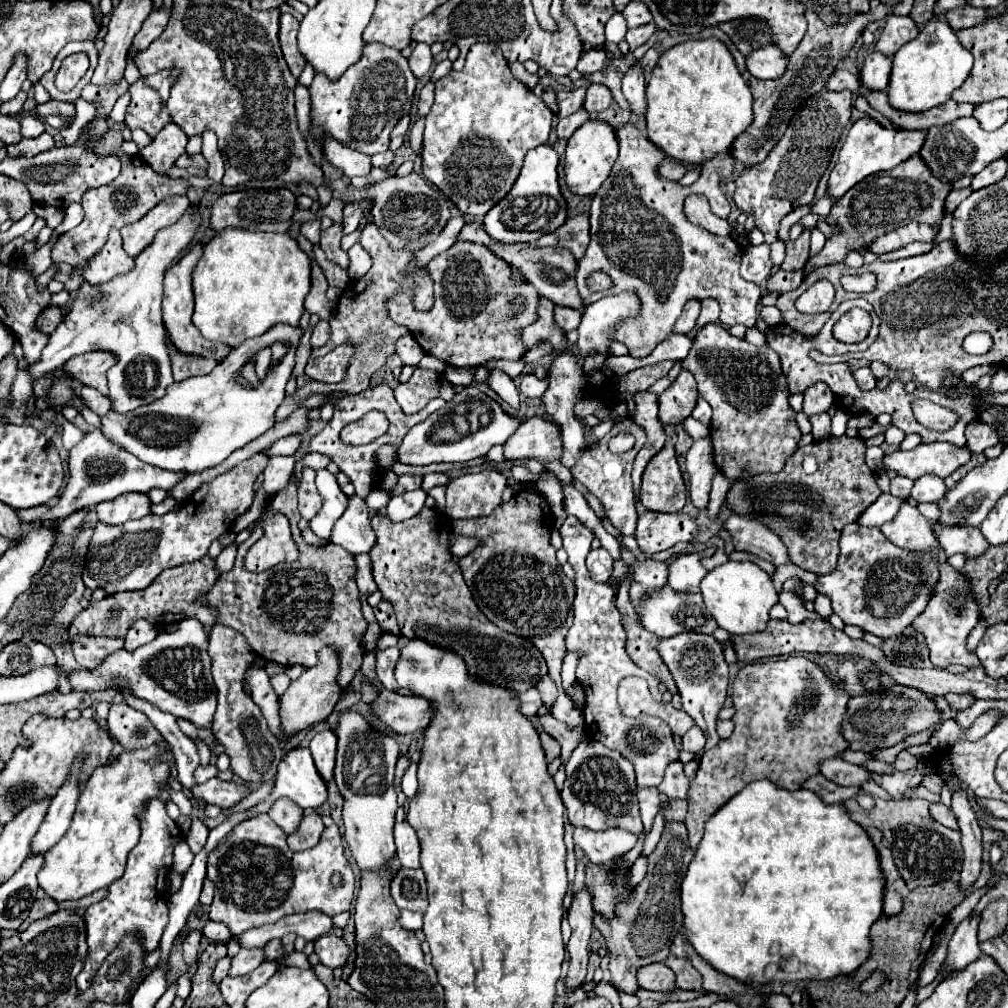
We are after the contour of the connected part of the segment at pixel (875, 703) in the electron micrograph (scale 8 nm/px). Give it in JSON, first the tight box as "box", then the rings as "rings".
{"box":[843,684,939,752],"rings":[[[895,684],[889,690],[863,694],[849,698],[847,718],[843,718],[843,738],[847,738],[851,750],[873,752],[875,748],[889,748],[897,742],[903,742],[907,736],[921,732],[925,728],[935,728],[939,724],[939,712],[923,692],[907,686]]]}

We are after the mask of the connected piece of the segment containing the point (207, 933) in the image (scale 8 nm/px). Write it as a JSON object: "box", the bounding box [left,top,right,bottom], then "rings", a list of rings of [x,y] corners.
{"box":[202,920,231,942],"rings":[[[213,920],[205,924],[202,934],[209,942],[227,942],[227,938],[231,936],[227,926],[223,926],[221,922],[213,922]]]}

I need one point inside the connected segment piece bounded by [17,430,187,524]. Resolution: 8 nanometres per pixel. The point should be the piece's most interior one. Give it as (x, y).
(99, 471)

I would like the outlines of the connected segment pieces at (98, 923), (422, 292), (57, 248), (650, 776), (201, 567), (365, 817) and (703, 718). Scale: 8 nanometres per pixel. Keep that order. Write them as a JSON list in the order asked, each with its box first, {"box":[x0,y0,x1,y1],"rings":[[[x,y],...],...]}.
[{"box":[77,798,181,990],"rings":[[[157,798],[147,802],[147,806],[139,812],[141,838],[137,846],[131,850],[123,876],[109,886],[109,896],[97,904],[91,904],[85,912],[87,922],[87,944],[89,954],[85,958],[85,966],[77,976],[77,988],[87,990],[91,978],[99,970],[105,956],[121,942],[125,934],[139,932],[143,938],[143,946],[155,950],[159,946],[159,938],[167,926],[167,898],[165,894],[165,878],[169,874],[173,862],[173,848],[181,840],[179,826],[167,816],[165,804]]]},{"box":[277,222,433,422],"rings":[[[371,222],[361,232],[360,243],[371,254],[371,260],[373,260],[373,266],[371,266],[371,272],[369,276],[361,278],[359,282],[353,284],[353,302],[339,302],[339,308],[335,312],[335,316],[329,320],[330,324],[330,338],[329,342],[323,346],[323,348],[317,348],[313,350],[313,356],[323,356],[327,354],[329,350],[341,346],[341,344],[353,344],[355,346],[355,358],[349,360],[349,366],[347,366],[347,374],[343,378],[343,382],[339,384],[326,384],[319,383],[311,380],[307,383],[307,386],[303,388],[297,388],[297,392],[293,396],[287,396],[283,400],[283,404],[279,406],[277,410],[277,422],[285,420],[291,412],[295,412],[299,408],[299,402],[307,400],[307,396],[311,396],[311,393],[323,393],[330,394],[337,392],[337,390],[343,390],[343,392],[349,392],[349,394],[355,394],[355,392],[363,392],[369,388],[369,380],[371,376],[385,364],[385,360],[395,354],[395,342],[409,334],[409,330],[405,326],[399,326],[395,322],[391,322],[389,318],[389,312],[387,312],[387,298],[399,290],[399,288],[411,288],[413,292],[413,304],[423,308],[431,308],[433,306],[433,284],[431,284],[431,278],[427,278],[427,272],[425,268],[417,272],[417,276],[407,276],[403,278],[401,272],[407,268],[407,264],[413,260],[413,254],[407,252],[407,250],[393,250],[389,246],[389,242],[383,238],[383,234],[379,232],[379,228],[375,226],[374,222]]]},{"box":[51,130,189,266],"rings":[[[109,130],[105,136],[105,144],[109,146],[111,152],[119,154],[119,158],[123,162],[119,178],[113,180],[111,184],[89,190],[83,196],[83,202],[81,202],[85,208],[83,222],[77,228],[61,234],[59,240],[55,242],[55,246],[51,248],[51,258],[63,258],[63,262],[67,262],[71,266],[83,266],[91,256],[95,256],[103,248],[103,242],[107,242],[107,234],[111,228],[123,228],[131,222],[137,222],[151,208],[155,208],[155,204],[159,204],[163,198],[173,196],[173,194],[185,194],[189,188],[185,180],[175,180],[169,176],[155,174],[151,170],[151,166],[147,166],[147,162],[143,162],[143,158],[127,156],[121,150],[123,136],[119,130]]]},{"box":[559,516,679,788],"rings":[[[567,516],[565,522],[561,524],[559,528],[561,536],[563,536],[563,548],[567,550],[569,554],[569,564],[575,568],[575,584],[577,584],[577,596],[575,596],[575,618],[573,618],[573,626],[569,628],[567,632],[567,650],[575,650],[575,652],[583,652],[585,656],[581,658],[579,666],[577,666],[577,680],[579,684],[583,686],[585,690],[585,708],[583,708],[583,716],[585,716],[585,734],[587,738],[595,738],[597,742],[603,742],[607,748],[611,750],[619,750],[619,754],[623,754],[623,758],[627,758],[633,768],[635,768],[635,780],[637,780],[637,788],[653,788],[653,786],[659,786],[661,780],[663,780],[663,774],[665,774],[665,768],[679,760],[679,748],[673,740],[673,734],[669,730],[669,726],[661,720],[661,718],[655,718],[655,716],[643,716],[643,718],[629,718],[621,712],[619,704],[617,704],[617,686],[623,678],[627,676],[641,676],[649,682],[649,690],[651,690],[651,696],[655,700],[661,700],[661,690],[659,690],[659,678],[655,678],[653,674],[641,670],[637,664],[633,664],[633,660],[627,656],[625,652],[625,630],[621,626],[621,618],[619,618],[619,612],[615,608],[615,596],[617,596],[617,590],[611,588],[609,584],[597,584],[597,582],[591,582],[591,576],[587,572],[587,566],[585,566],[585,556],[589,554],[591,550],[591,542],[593,542],[593,534],[575,518],[575,516]]]},{"box":[69,556,219,638],"rings":[[[209,556],[201,558],[199,562],[191,562],[187,566],[175,566],[171,570],[165,570],[155,578],[151,586],[137,592],[119,592],[111,594],[99,602],[91,602],[89,608],[85,608],[75,622],[69,624],[69,636],[111,636],[111,638],[125,638],[131,624],[139,618],[145,618],[149,622],[159,622],[161,626],[181,622],[183,618],[199,618],[207,628],[217,624],[217,612],[211,606],[205,606],[199,602],[199,596],[203,596],[213,584],[219,574],[215,572],[215,560]]]},{"box":[335,710,399,870],"rings":[[[355,710],[341,712],[337,720],[335,734],[339,738],[337,744],[337,764],[335,764],[335,782],[339,786],[339,792],[345,800],[343,804],[343,822],[345,822],[345,840],[351,848],[353,858],[357,860],[357,866],[361,870],[381,870],[387,868],[389,860],[395,856],[395,842],[393,842],[393,824],[395,824],[395,810],[397,810],[397,794],[393,788],[393,772],[395,762],[399,756],[399,744],[391,736],[379,736],[381,738],[381,756],[383,768],[361,768],[357,774],[351,770],[351,752],[349,742],[357,738],[359,734],[367,734],[371,730],[369,722]]]},{"box":[657,632,729,750],"rings":[[[683,632],[673,638],[661,640],[657,650],[677,682],[677,688],[683,700],[683,710],[703,730],[707,738],[705,750],[711,750],[719,742],[719,736],[715,732],[715,722],[727,698],[727,684],[729,684],[729,666],[723,658],[723,646],[713,636],[697,634],[697,632]]]}]

